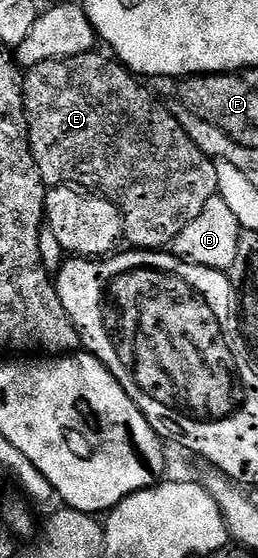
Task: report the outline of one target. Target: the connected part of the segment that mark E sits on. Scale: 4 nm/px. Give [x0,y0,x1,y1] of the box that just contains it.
[23,51,218,251]

